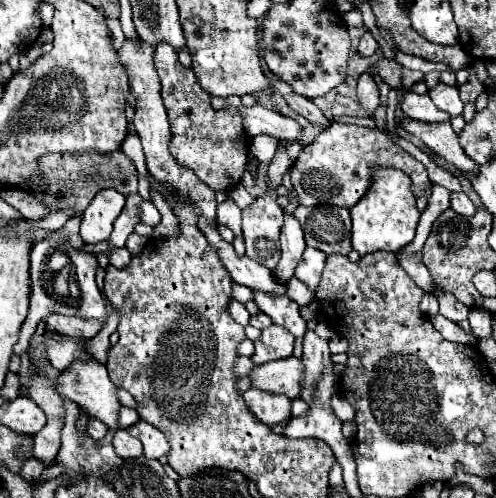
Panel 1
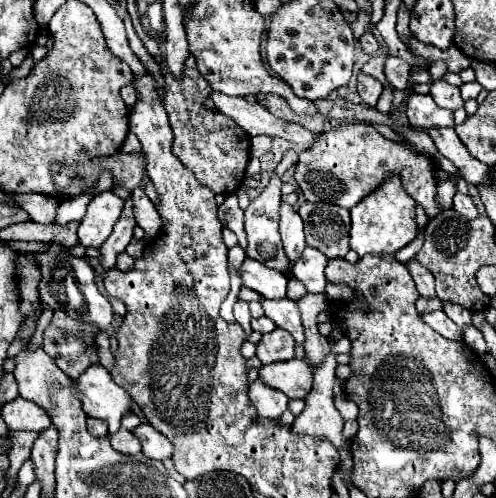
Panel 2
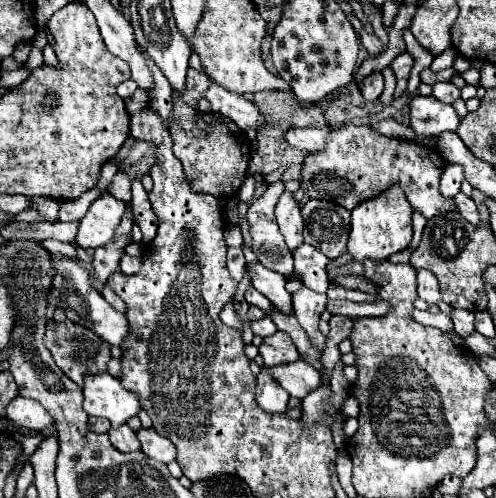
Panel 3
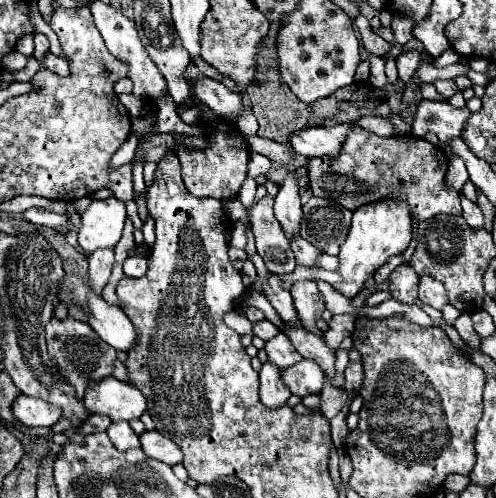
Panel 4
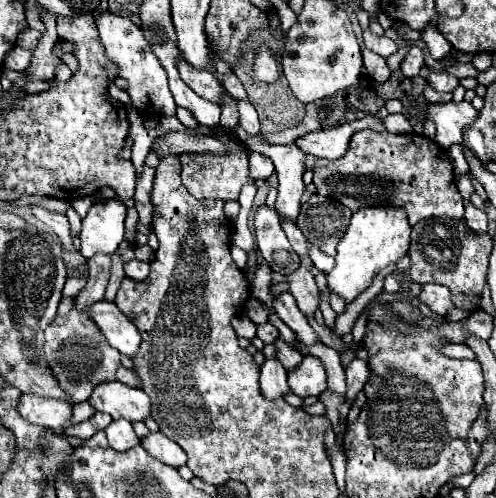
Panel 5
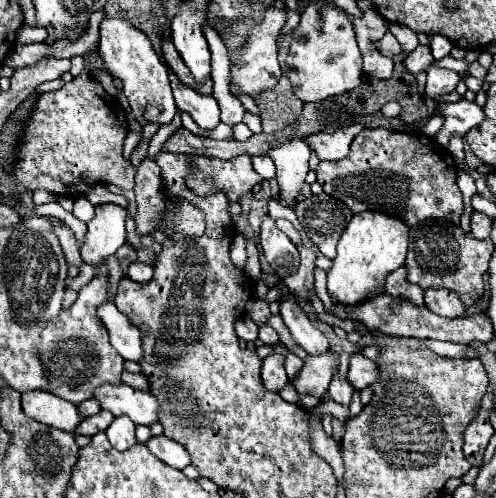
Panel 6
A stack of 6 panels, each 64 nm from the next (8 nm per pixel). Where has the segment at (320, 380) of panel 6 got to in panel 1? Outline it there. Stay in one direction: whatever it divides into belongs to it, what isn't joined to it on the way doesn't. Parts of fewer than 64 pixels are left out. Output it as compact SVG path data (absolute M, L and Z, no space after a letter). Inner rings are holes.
M290 356L288 360L272 360L268 364L254 366L248 374L254 388L272 394L284 394L290 400L300 396L300 380L302 380L304 364L300 358Z

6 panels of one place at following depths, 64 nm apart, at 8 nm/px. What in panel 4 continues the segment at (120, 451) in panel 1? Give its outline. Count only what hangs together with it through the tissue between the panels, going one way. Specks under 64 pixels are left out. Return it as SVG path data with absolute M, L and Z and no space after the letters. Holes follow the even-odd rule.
M116 422L108 428L108 436L112 440L112 444L118 448L118 450L130 450L130 448L138 448L140 442L138 442L138 436L136 432L130 428L128 422Z

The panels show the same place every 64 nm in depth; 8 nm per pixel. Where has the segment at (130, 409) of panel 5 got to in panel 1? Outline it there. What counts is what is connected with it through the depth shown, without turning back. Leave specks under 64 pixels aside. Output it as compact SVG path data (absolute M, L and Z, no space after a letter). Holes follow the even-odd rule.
M76 360L76 364L72 364L72 368L66 368L60 374L60 384L56 386L58 392L62 396L66 396L68 400L76 402L80 408L84 408L90 416L102 420L108 426L108 434L106 434L99 443L107 445L112 443L114 437L114 428L116 428L116 420L118 420L118 410L120 410L120 402L116 396L116 386L112 384L112 380L108 378L106 366L100 364L98 360Z

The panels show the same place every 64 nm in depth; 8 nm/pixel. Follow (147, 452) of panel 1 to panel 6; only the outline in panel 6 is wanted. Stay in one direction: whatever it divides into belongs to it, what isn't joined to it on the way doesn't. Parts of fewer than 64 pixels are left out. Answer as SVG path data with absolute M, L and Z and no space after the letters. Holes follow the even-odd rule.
M152 436L148 442L146 442L148 450L160 458L164 464L172 466L172 468L186 468L190 464L190 454L186 452L184 446L180 446L178 442L166 438L166 436Z

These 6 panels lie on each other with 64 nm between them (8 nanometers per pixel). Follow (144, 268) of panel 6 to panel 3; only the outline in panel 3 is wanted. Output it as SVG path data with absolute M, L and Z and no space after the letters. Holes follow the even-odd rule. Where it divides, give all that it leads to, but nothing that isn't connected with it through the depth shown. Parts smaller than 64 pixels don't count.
M122 254L122 258L120 258L120 270L124 274L136 274L140 270L140 258L132 258L128 254Z

